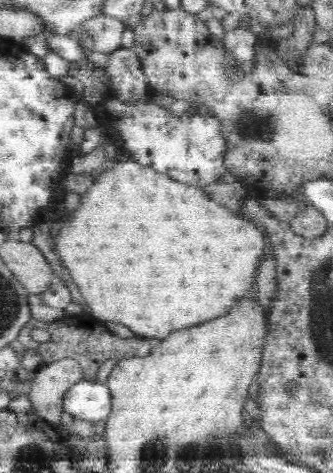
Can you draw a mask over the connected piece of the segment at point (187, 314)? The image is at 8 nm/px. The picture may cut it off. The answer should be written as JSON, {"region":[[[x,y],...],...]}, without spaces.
{"region":[[[136,160],[115,163],[110,173],[108,171],[103,172],[102,177],[98,177],[94,181],[94,187],[88,189],[86,195],[82,197],[82,203],[77,209],[74,219],[68,221],[66,227],[53,240],[54,252],[58,255],[63,266],[69,269],[71,278],[78,286],[84,301],[92,310],[91,314],[96,319],[103,322],[122,323],[122,325],[129,327],[132,332],[136,331],[135,334],[139,337],[163,340],[172,331],[198,327],[206,321],[212,321],[216,317],[222,317],[222,315],[230,313],[230,311],[236,309],[236,303],[246,303],[242,299],[248,299],[252,295],[254,277],[257,275],[260,262],[269,253],[268,239],[258,223],[242,218],[240,213],[236,213],[221,203],[214,203],[203,188],[192,183],[178,181],[171,175],[162,173],[153,167],[142,165]]]}

